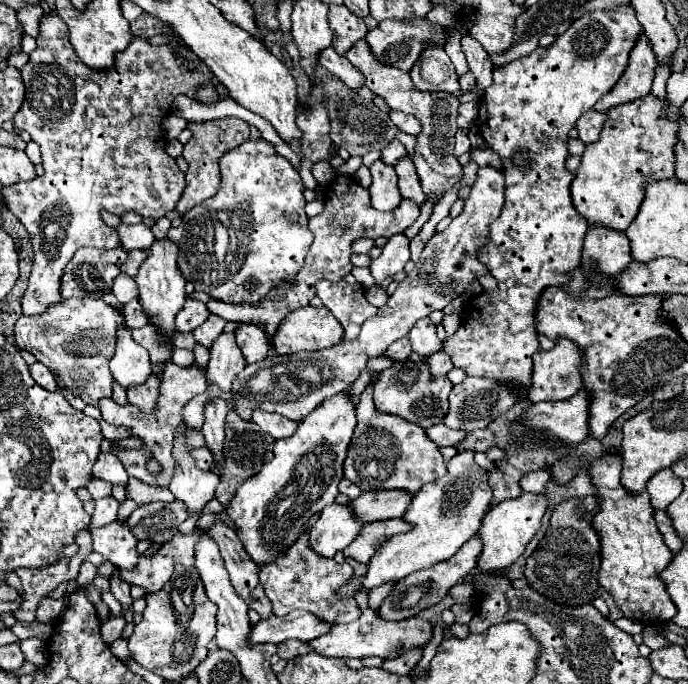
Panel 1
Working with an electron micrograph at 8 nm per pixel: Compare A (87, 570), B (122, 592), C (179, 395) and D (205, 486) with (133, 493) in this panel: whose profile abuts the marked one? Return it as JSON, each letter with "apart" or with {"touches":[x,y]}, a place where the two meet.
{"A":"apart","B":"apart","C":{"touches":[148,483]},"D":{"touches":[171,492]}}

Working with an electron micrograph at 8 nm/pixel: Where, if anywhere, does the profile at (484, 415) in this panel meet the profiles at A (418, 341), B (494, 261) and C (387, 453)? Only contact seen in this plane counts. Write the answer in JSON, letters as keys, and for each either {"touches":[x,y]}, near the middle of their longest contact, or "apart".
{"A":"apart","B":{"touches":[498,382]},"C":"apart"}

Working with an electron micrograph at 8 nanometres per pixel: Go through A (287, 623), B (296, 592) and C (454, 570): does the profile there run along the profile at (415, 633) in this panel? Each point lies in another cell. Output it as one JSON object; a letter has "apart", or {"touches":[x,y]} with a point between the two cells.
{"A":{"touches":[321,634]},"B":{"touches":[354,619]},"C":{"touches":[394,619]}}

